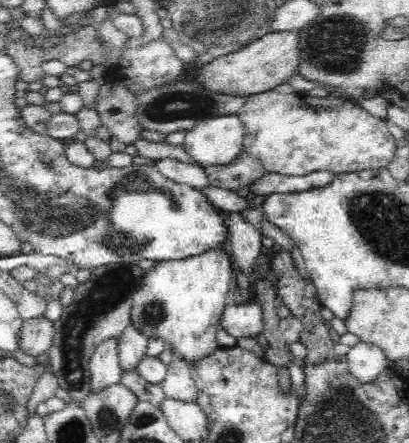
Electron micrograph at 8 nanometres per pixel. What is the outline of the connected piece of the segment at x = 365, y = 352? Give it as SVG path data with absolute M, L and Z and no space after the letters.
M360 341L353 345L345 355L349 373L362 382L372 382L390 361L385 353L374 344Z

